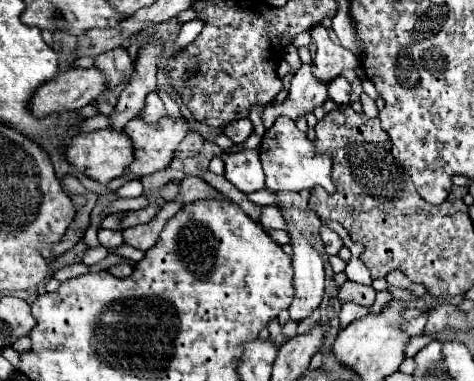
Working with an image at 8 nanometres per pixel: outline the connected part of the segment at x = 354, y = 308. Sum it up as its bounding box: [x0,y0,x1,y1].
[339,303,369,329]

